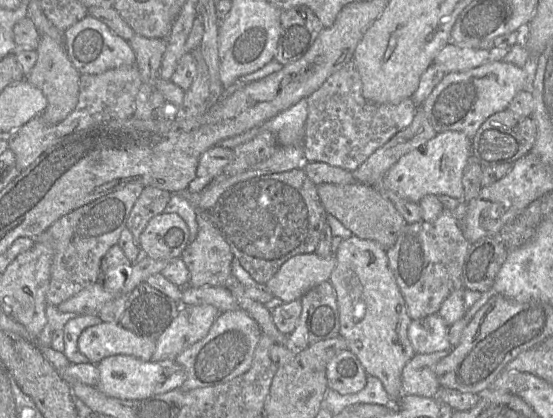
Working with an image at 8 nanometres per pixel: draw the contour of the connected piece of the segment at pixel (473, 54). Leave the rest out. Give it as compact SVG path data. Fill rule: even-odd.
M448 42L434 57L431 64L440 67L444 73L461 72L479 67L483 64L501 61L509 48L492 47L488 49L474 49L460 47Z

